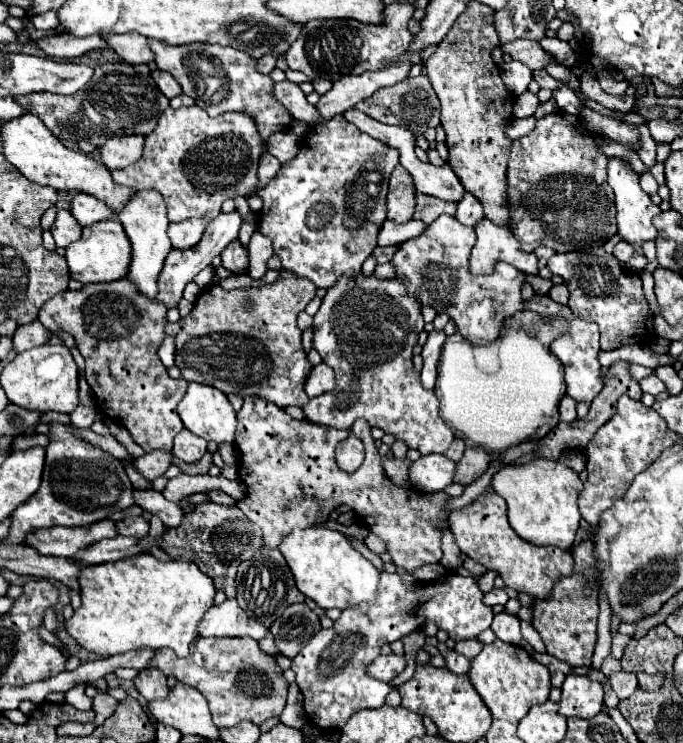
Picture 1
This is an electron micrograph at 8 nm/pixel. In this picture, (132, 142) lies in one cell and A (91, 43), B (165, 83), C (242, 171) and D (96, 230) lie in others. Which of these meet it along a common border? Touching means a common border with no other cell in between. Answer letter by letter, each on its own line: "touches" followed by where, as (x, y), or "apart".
A: apart
B: apart
C: touches (135, 161)
D: apart

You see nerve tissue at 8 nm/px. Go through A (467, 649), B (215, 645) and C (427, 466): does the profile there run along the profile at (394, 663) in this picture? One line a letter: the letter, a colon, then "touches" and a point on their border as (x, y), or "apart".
A: apart
B: apart
C: apart

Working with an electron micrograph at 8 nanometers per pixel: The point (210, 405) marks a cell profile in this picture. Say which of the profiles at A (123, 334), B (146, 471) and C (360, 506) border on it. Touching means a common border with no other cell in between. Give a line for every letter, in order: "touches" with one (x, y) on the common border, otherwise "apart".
A: touches (178, 404)
B: apart
C: touches (237, 427)

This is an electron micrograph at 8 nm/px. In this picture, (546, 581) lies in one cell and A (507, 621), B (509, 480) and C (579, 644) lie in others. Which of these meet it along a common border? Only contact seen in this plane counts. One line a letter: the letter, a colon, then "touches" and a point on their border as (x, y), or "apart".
A: apart
B: touches (518, 534)
C: touches (560, 578)

